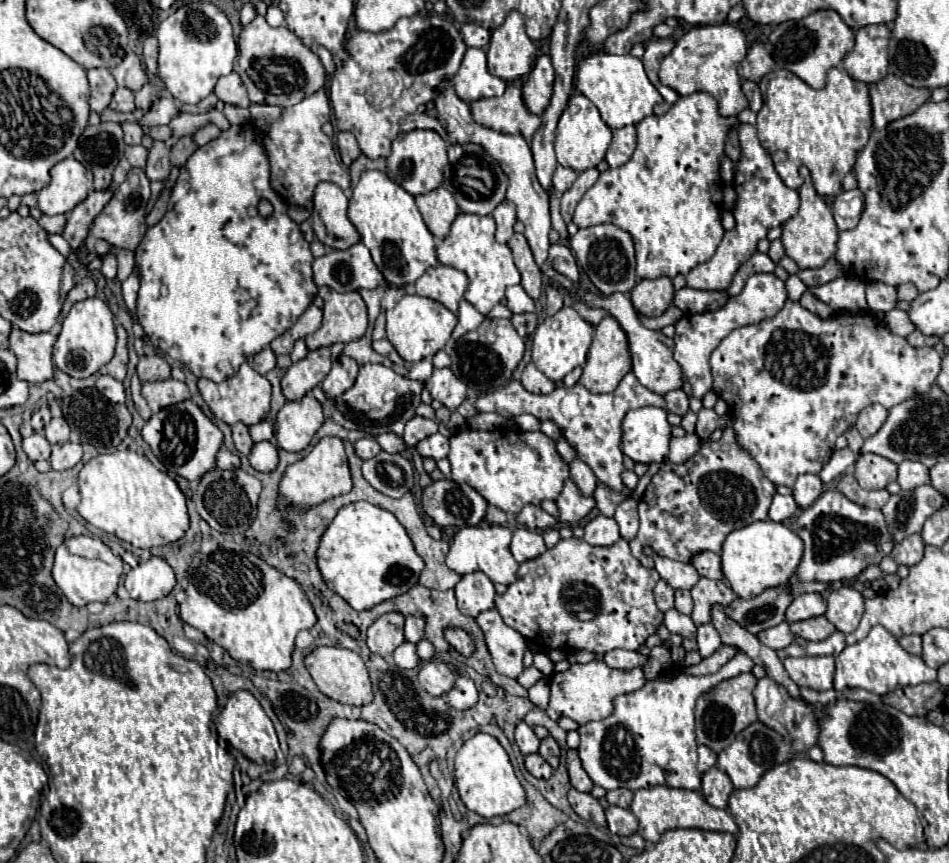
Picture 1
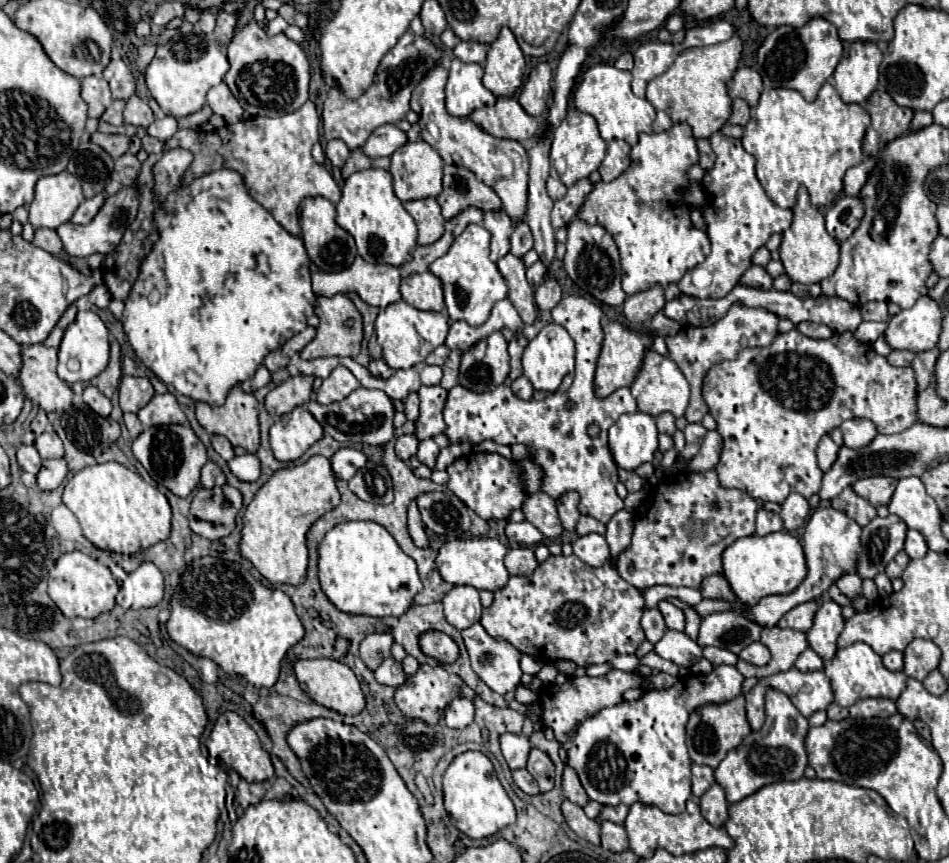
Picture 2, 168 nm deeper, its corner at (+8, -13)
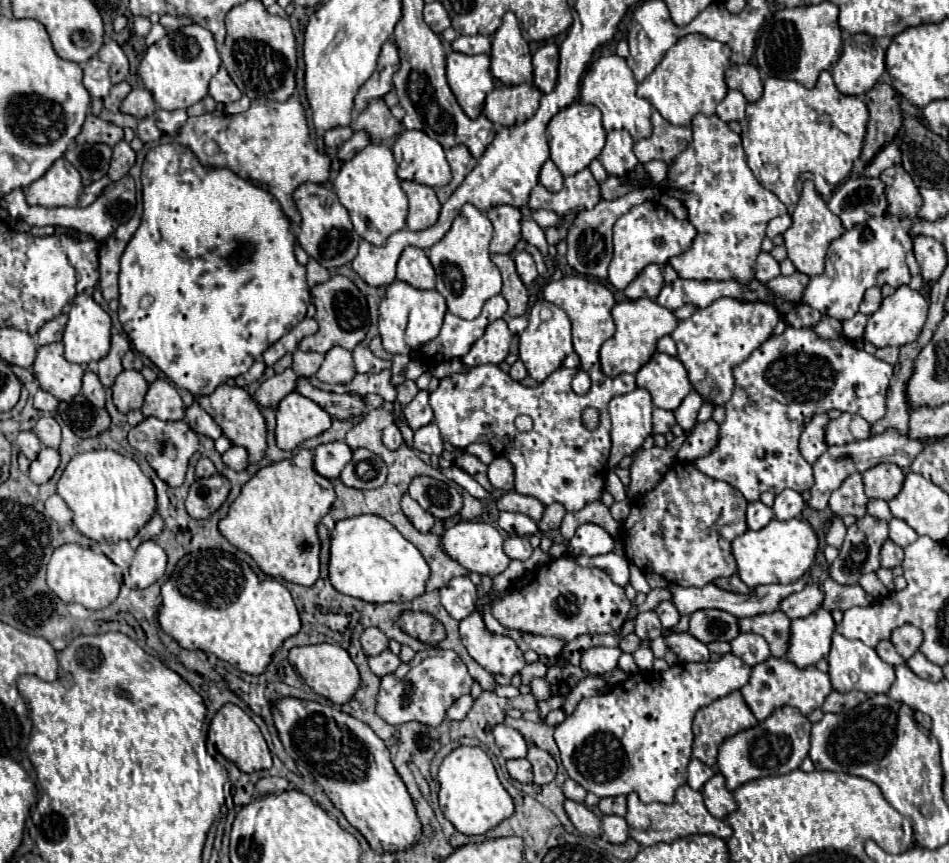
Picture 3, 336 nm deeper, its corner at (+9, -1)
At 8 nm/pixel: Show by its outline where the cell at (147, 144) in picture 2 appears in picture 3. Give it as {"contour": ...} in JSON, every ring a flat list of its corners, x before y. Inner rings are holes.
{"contour":[[143,118,139,122,139,128,137,128,137,136,143,140,143,142,157,142,163,132,155,126,155,120,153,118]]}

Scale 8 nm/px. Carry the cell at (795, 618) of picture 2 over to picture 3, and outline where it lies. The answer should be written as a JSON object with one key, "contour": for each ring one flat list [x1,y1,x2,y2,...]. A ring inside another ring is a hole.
{"contour":[[807,584,801,592,789,594,785,600,781,600,779,610,783,610,791,620,795,618,805,618,813,614,823,602,823,592,819,590,817,584]]}

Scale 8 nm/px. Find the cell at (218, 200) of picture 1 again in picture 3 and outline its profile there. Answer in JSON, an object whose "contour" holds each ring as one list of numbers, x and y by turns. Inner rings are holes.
{"contour":[[161,144,149,150,145,162,143,162,143,218,141,226,129,240,123,256,121,256,121,272,119,272,119,320,123,324,125,334,129,336,131,344,137,352,145,354,159,370,165,372,167,378,179,388,189,390,193,396,205,396,211,394,219,384,227,382,229,378,237,378,239,374,245,374,251,364,271,346,275,344,283,334,287,334,291,328,295,328,307,312,307,302,311,302,309,286,305,280,305,266,301,266,293,252,295,236,289,230,289,218,281,212,281,206,277,200,265,192,263,188,253,186,247,180,241,180,237,174,233,174,227,168,215,170,205,168,199,164,199,160,193,156,193,152,181,144]]}

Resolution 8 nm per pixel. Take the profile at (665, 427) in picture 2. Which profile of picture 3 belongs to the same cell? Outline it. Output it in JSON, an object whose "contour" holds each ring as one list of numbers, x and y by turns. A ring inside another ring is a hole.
{"contour":[[653,410,653,434,667,434,675,426,675,416,669,410]]}

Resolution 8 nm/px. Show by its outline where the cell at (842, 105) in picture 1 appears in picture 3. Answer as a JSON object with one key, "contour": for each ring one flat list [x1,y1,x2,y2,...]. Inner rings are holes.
{"contour":[[821,72,815,88,805,88,793,80,767,78,763,96,747,104,747,116,741,122,741,138,749,168,759,176,761,166,775,164,779,180,769,184,771,192,785,204,793,206,799,200,799,178,809,176,821,196,829,196,841,182,847,180,853,162,861,154,867,106,859,96,845,96,837,90,831,72]]}

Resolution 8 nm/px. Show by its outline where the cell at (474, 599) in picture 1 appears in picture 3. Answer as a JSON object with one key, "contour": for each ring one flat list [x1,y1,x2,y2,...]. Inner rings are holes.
{"contour":[[467,576,449,580,447,586,441,588,441,604,451,618,463,620,475,610,477,604,475,584]]}

